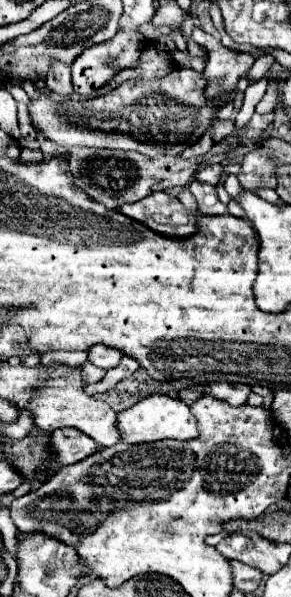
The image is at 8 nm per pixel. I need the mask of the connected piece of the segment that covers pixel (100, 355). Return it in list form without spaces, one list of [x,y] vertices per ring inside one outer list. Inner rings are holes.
[[[94,345],[90,347],[90,357],[88,361],[96,367],[102,367],[102,369],[112,369],[120,363],[122,359],[122,353],[120,351],[114,351],[112,347],[108,345]]]

